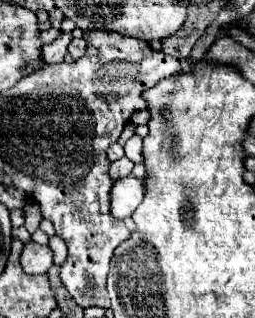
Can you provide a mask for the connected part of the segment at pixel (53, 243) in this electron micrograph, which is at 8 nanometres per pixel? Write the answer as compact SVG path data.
M54 235L49 238L48 245L54 254L54 264L62 264L68 255L67 245L64 240Z

